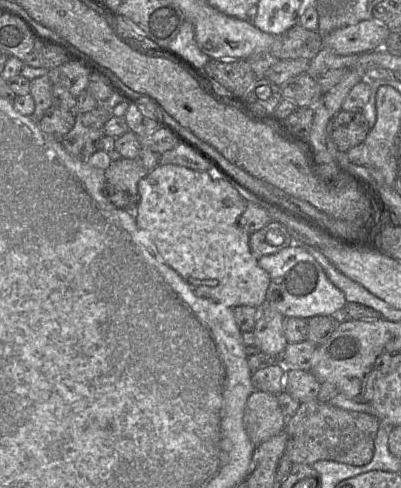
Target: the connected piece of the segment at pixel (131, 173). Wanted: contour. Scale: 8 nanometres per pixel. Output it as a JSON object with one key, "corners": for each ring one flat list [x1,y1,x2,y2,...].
{"corners":[[120,158,112,161,104,170,107,184,115,189,121,189,120,193,127,193,129,185,135,187,144,178,149,170,139,164,135,159]]}

